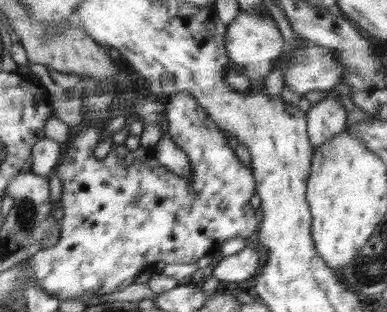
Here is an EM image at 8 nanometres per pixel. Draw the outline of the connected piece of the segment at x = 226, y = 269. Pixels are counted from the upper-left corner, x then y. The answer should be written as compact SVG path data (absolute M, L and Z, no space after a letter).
M245 247L243 250L224 258L214 267L212 277L216 277L223 284L241 283L254 277L261 267L260 250L253 247Z

